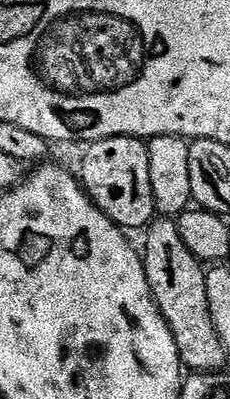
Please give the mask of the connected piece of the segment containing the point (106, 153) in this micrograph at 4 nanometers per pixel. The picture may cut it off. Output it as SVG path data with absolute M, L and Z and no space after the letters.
M104 137L101 141L94 141L89 149L81 157L81 173L79 180L88 193L89 198L97 204L99 211L107 215L120 229L132 231L132 229L144 230L154 220L157 208L151 191L151 159L149 158L149 146L140 137Z

